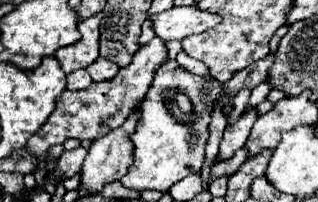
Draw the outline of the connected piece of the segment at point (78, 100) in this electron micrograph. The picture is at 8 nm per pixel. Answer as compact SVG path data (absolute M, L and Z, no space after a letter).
M152 38L148 44L140 46L140 50L134 54L132 62L124 68L120 68L118 76L114 76L108 82L94 82L86 90L70 92L64 90L60 98L56 98L56 110L50 114L48 122L28 140L26 150L36 158L36 166L44 168L48 176L54 172L58 159L48 158L48 150L56 144L64 144L68 138L76 140L92 140L108 134L108 130L114 130L116 126L122 126L126 118L132 114L132 110L142 102L142 98L148 92L148 86L152 84L152 78L156 74L156 68L166 60L166 46L160 38Z

